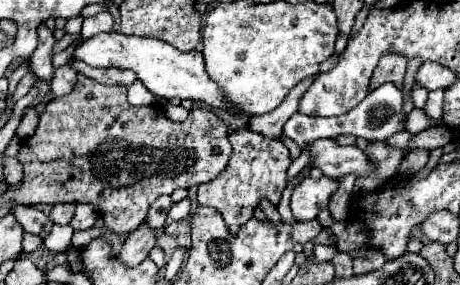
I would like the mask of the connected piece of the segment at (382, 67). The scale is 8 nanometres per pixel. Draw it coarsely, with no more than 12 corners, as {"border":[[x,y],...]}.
{"border":[[391,53],[381,55],[369,89],[387,81],[401,89],[407,59]]}

